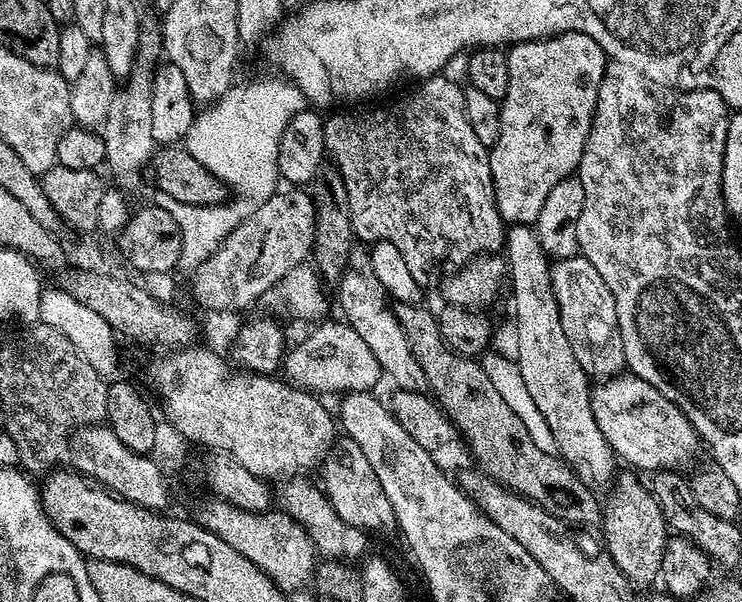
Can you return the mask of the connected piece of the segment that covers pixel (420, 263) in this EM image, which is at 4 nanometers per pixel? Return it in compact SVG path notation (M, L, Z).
M437 74L431 78L425 79L416 89L413 90L409 96L404 96L401 100L396 100L393 104L388 104L385 108L368 108L365 112L340 112L344 110L336 110L331 113L324 121L324 150L330 157L331 163L335 164L336 168L340 172L342 182L346 186L346 198L348 199L348 213L350 214L350 222L352 223L352 235L357 241L368 240L367 242L375 242L377 240L385 240L386 242L394 242L394 246L398 246L398 250L402 250L402 258L406 258L406 266L410 266L410 274L414 274L414 278L422 278L423 272L429 269L430 262L437 260L437 257L441 257L442 254L465 254L474 252L479 248L492 248L496 247L497 243L500 243L500 230L505 227L505 222L498 214L496 209L496 195L492 189L492 175L490 174L490 164L488 162L489 149L482 142L478 142L478 138L474 134L474 130L470 127L470 118L466 118L466 102L464 101L464 88L461 85L456 85L454 81L447 80L444 74Z

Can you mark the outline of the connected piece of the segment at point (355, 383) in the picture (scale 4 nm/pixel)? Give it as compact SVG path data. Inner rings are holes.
M336 320L320 323L300 344L285 353L283 377L289 383L314 394L375 391L376 384L384 376L380 363L352 327L342 320Z

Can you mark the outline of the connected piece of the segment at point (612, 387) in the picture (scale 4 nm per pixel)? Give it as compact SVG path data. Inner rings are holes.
M617 374L601 379L592 388L594 422L621 461L647 474L661 470L685 470L702 441L682 410L666 394L654 390L650 382L631 374Z

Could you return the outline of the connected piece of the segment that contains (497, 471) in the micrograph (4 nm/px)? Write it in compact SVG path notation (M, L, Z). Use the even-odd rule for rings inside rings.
M396 304L394 311L418 366L422 366L426 374L428 392L455 424L457 433L468 439L468 448L477 460L479 471L569 526L577 524L580 528L592 528L596 524L597 527L602 520L601 501L592 497L593 491L578 479L563 456L538 450L518 414L506 406L502 394L498 394L494 382L490 382L483 363L452 349L442 338L439 319L424 307L420 304Z

